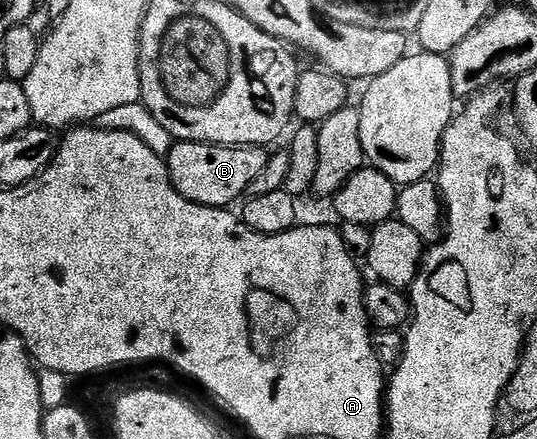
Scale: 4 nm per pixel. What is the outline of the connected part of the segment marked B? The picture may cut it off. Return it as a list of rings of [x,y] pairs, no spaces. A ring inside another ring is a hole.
[[[181,141],[175,142],[170,154],[165,156],[172,185],[178,188],[183,197],[205,207],[223,209],[234,205],[230,203],[237,204],[249,192],[252,181],[256,181],[256,176],[263,171],[264,165],[268,165],[269,160],[266,147],[222,147],[219,143]]]

